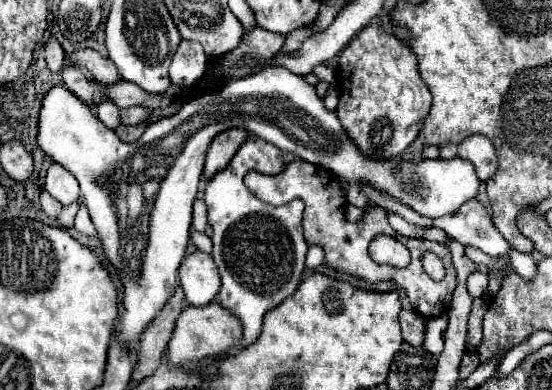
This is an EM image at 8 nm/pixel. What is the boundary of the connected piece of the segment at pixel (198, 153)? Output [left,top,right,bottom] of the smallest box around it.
[37,65,479,349]

